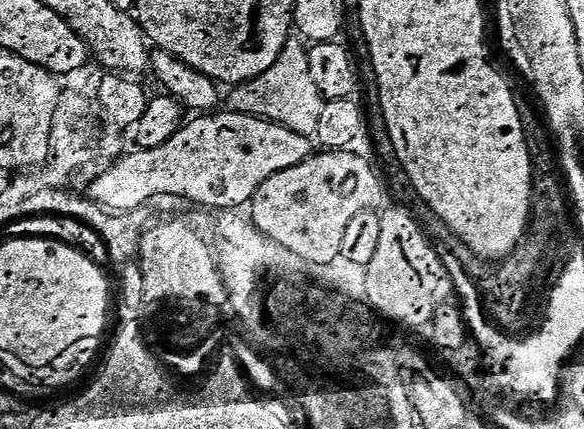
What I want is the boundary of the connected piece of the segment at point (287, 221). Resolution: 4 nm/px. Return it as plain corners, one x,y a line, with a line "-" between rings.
327,149
322,152
324,155
312,154
296,167
269,177
260,185
250,202
256,229
308,261
334,264
334,259
338,260
343,254
345,229
349,229
349,221
353,221
357,213
378,208
378,203
383,199
378,173
371,168
365,156
354,155
353,152
351,149

